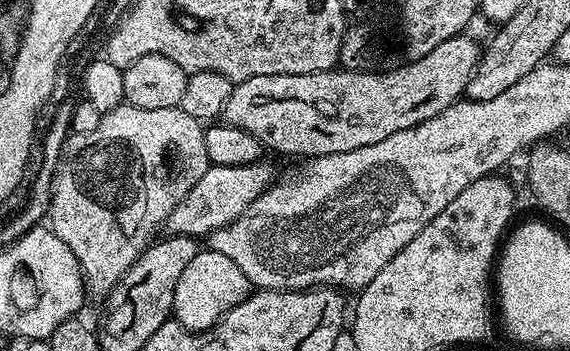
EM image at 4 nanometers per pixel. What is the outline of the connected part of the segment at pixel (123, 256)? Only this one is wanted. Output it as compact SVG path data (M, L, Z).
M124 102L112 112L104 112L101 122L97 122L90 134L71 132L67 136L51 184L49 227L73 250L73 258L77 258L83 270L85 288L90 295L92 292L102 298L110 297L133 262L151 247L156 239L155 231L166 225L181 198L197 186L197 178L209 167L204 131L200 121L189 118L179 107L141 110Z

